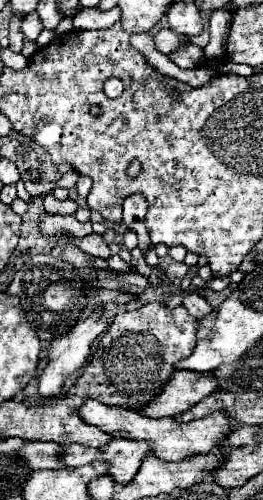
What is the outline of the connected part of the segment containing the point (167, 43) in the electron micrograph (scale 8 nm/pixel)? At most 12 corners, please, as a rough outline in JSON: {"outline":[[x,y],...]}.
{"outline":[[171,29],[155,35],[155,47],[169,55],[189,45],[189,39],[179,37]]}

